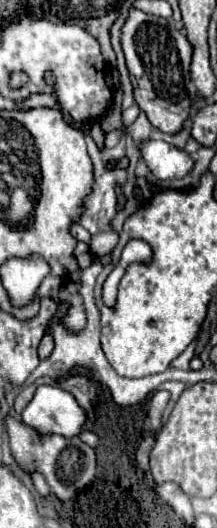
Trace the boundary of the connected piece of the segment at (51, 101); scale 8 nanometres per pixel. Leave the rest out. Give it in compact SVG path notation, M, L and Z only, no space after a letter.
M40 93L40 95L34 95L30 99L24 99L22 101L22 107L28 107L28 109L34 109L34 107L50 107L50 109L60 109L56 105L56 99L46 95L46 93Z

